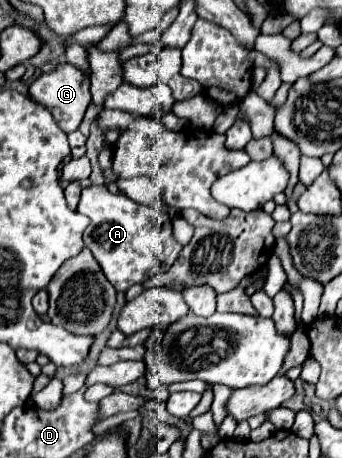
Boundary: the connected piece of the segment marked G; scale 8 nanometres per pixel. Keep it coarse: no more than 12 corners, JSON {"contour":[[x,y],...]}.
{"contour":[[62,61],[30,85],[62,127],[78,129],[90,105],[90,79]]}

